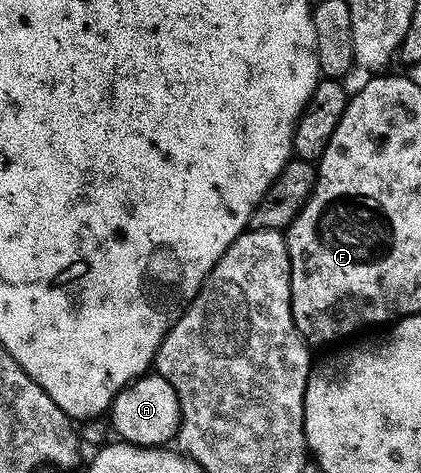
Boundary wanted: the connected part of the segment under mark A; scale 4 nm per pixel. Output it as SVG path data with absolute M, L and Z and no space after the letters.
M157 373L139 377L114 397L110 408L112 425L123 442L150 448L169 444L181 425L181 405L175 389Z

